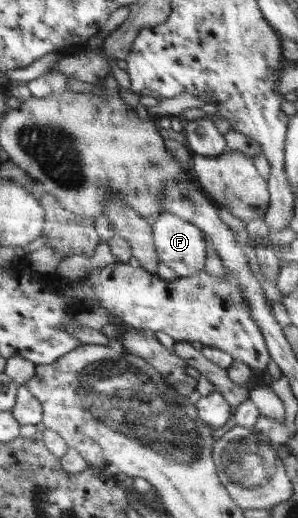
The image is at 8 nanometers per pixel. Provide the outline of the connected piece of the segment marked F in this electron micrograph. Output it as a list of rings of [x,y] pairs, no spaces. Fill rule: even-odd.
[[[164,211],[152,225],[152,234],[153,245],[155,245],[160,261],[173,269],[179,278],[204,269],[207,251],[206,239],[204,233],[194,223]]]

